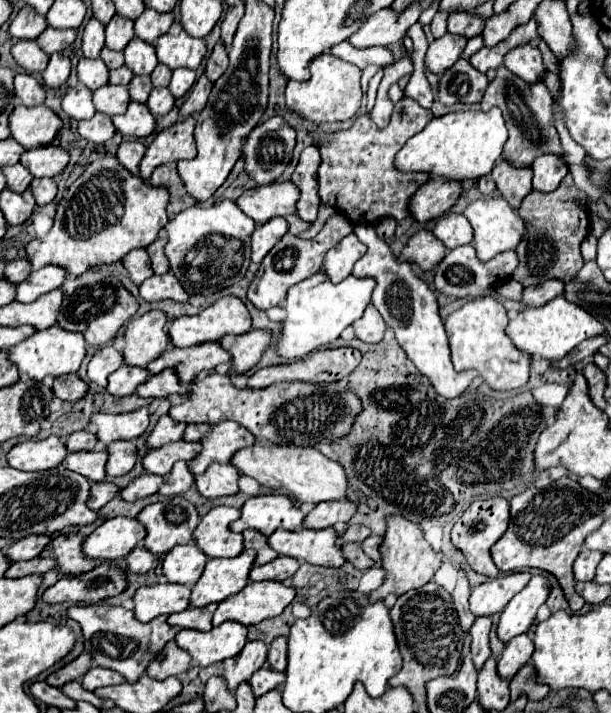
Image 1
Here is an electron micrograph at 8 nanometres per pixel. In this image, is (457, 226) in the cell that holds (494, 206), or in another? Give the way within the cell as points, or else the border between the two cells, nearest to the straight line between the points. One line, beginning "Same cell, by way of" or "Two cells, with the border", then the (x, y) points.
Two cells, with the border (462, 213), (464, 215), (464, 218), (467, 218), (467, 221), (471, 224), (472, 227), (472, 241), (470, 244)

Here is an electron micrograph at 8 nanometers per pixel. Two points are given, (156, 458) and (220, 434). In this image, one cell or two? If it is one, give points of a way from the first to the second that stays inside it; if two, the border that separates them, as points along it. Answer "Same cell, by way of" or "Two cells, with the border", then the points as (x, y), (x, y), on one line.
Two cells, with the border (188, 462), (201, 452), (202, 445), (200, 442)

